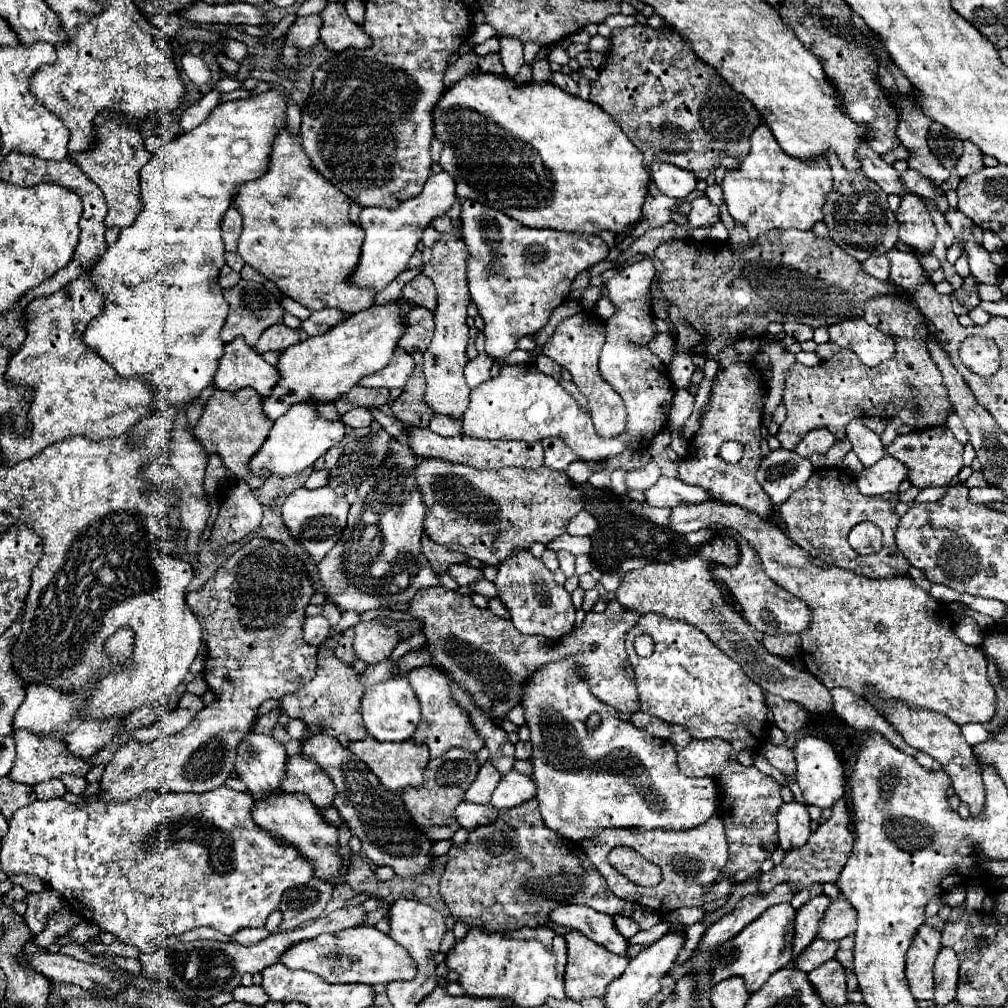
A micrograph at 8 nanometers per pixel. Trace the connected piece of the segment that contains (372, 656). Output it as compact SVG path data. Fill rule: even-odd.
M369 620L369 622L359 622L355 626L353 648L359 660L373 664L389 658L393 648L399 644L399 640L401 638L395 626L383 626L381 622Z

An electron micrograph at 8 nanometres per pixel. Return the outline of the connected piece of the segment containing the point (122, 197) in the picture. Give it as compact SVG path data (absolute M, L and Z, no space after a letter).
M103 120L97 124L97 144L89 148L83 154L75 154L77 166L101 188L105 202L107 202L107 218L105 226L117 226L127 228L135 222L135 218L141 212L141 190L139 190L139 170L143 164L149 162L151 154L143 146L143 136L125 124L119 124L117 120Z

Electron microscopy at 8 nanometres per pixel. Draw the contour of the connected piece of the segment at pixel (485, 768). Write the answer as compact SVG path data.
M487 760L487 762L481 766L475 782L469 786L469 790L467 790L467 794L465 794L465 800L477 802L477 804L487 804L487 802L491 800L491 794L493 794L495 786L499 784L499 780L501 780L501 774L499 774L499 772L495 770L495 766L491 766L491 762Z

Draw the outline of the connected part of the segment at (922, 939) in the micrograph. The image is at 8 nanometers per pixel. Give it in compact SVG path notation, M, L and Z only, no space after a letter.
M923 924L907 952L907 982L917 1000L933 1000L933 962L941 946L941 932Z

